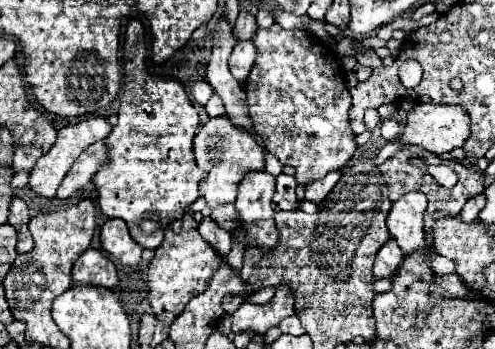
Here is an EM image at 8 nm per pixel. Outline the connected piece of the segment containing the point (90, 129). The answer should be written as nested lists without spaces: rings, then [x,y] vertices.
[[[87,116],[77,124],[69,124],[69,126],[61,128],[57,132],[57,142],[51,146],[51,150],[45,156],[41,156],[41,160],[37,160],[35,168],[31,170],[29,184],[27,184],[29,190],[41,198],[53,198],[57,192],[57,186],[69,172],[69,166],[79,158],[79,154],[85,152],[93,142],[105,140],[109,136],[109,132],[111,132],[111,124],[107,122],[107,118],[95,118],[95,116]]]

